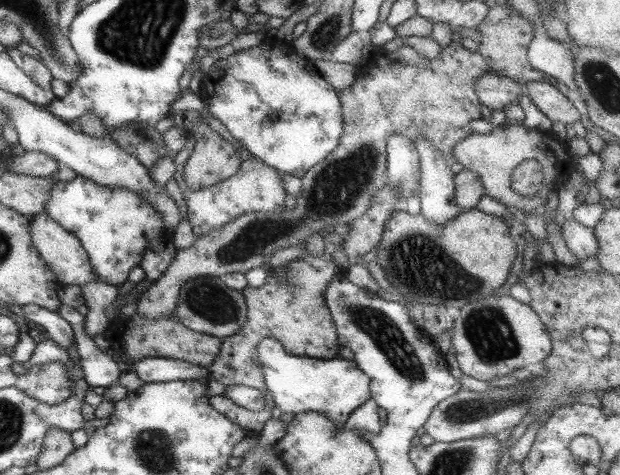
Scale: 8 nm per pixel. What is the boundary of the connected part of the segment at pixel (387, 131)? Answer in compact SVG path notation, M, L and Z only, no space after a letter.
M451 42L449 45L443 46L440 49L438 57L435 58L419 56L415 50L413 50L413 48L410 46L407 46L406 43L393 52L387 52L381 48L373 50L370 57L365 59L365 61L357 68L357 75L355 76L356 80L351 83L351 85L348 85L347 87L344 87L343 89L340 89L338 92L336 92L340 101L342 132L338 137L337 145L322 160L319 160L315 165L312 165L304 173L304 176L300 178L301 185L299 195L296 195L295 197L295 204L293 205L293 208L286 209L283 207L280 210L275 210L274 212L244 213L243 215L234 217L233 221L227 222L227 225L221 225L219 229L209 230L209 233L205 233L205 235L201 235L201 237L196 237L195 241L193 241L189 247L176 251L176 255L173 261L171 261L169 268L167 268L163 275L159 277L159 279L150 284L150 287L147 289L147 291L143 292L142 295L137 298L135 304L136 313L139 314L139 316L143 316L145 319L154 319L157 321L160 317L169 316L169 314L174 312L175 306L177 306L176 299L179 294L179 288L181 288L181 285L183 285L185 282L200 276L223 277L225 274L231 273L241 273L244 275L247 271L249 271L249 269L253 270L257 267L266 268L265 260L267 260L269 256L273 255L275 251L292 246L299 246L301 242L306 242L308 237L311 237L311 235L314 233L319 234L324 231L325 227L351 224L354 219L361 217L367 211L373 194L378 189L381 189L384 185L386 185L386 141L388 140L388 137L391 137L394 133L398 133L403 137L407 137L412 143L413 141L416 141L416 139L424 137L424 139L426 139L428 143L430 143L432 147L438 151L438 153L444 155L448 161L451 161L453 157L453 146L458 141L461 141L461 139L472 133L471 128L469 128L469 121L473 121L473 119L479 119L482 117L482 114L479 113L480 101L478 100L478 97L475 96L473 84L475 81L477 81L477 77L490 72L490 67L487 65L484 57L479 52L469 52L467 49L463 48L459 42Z

